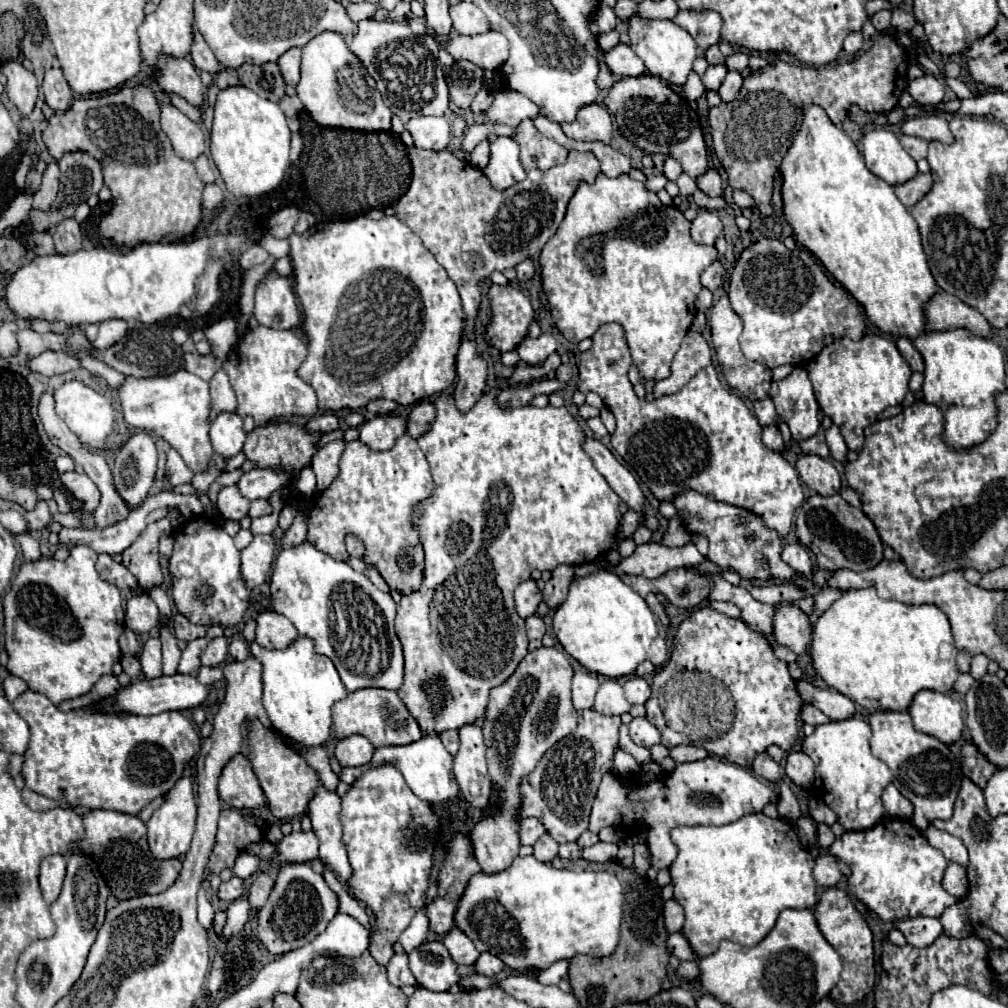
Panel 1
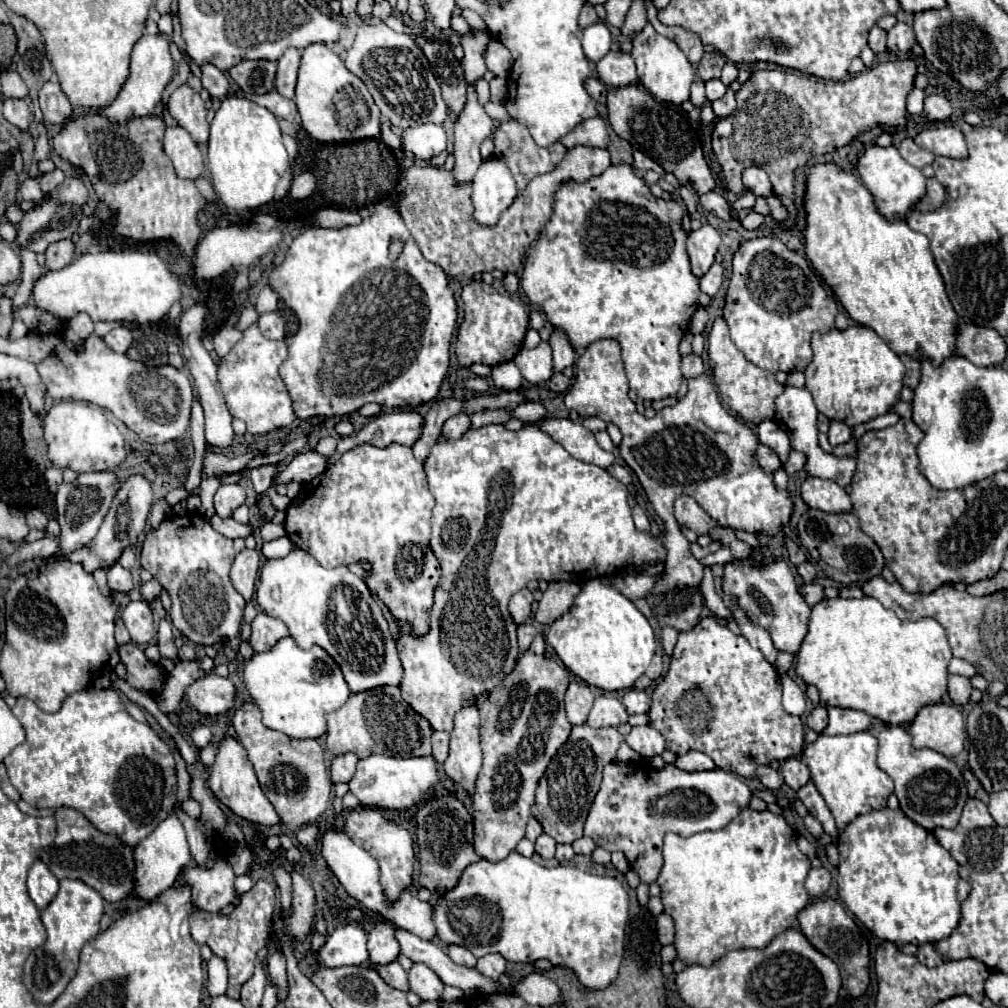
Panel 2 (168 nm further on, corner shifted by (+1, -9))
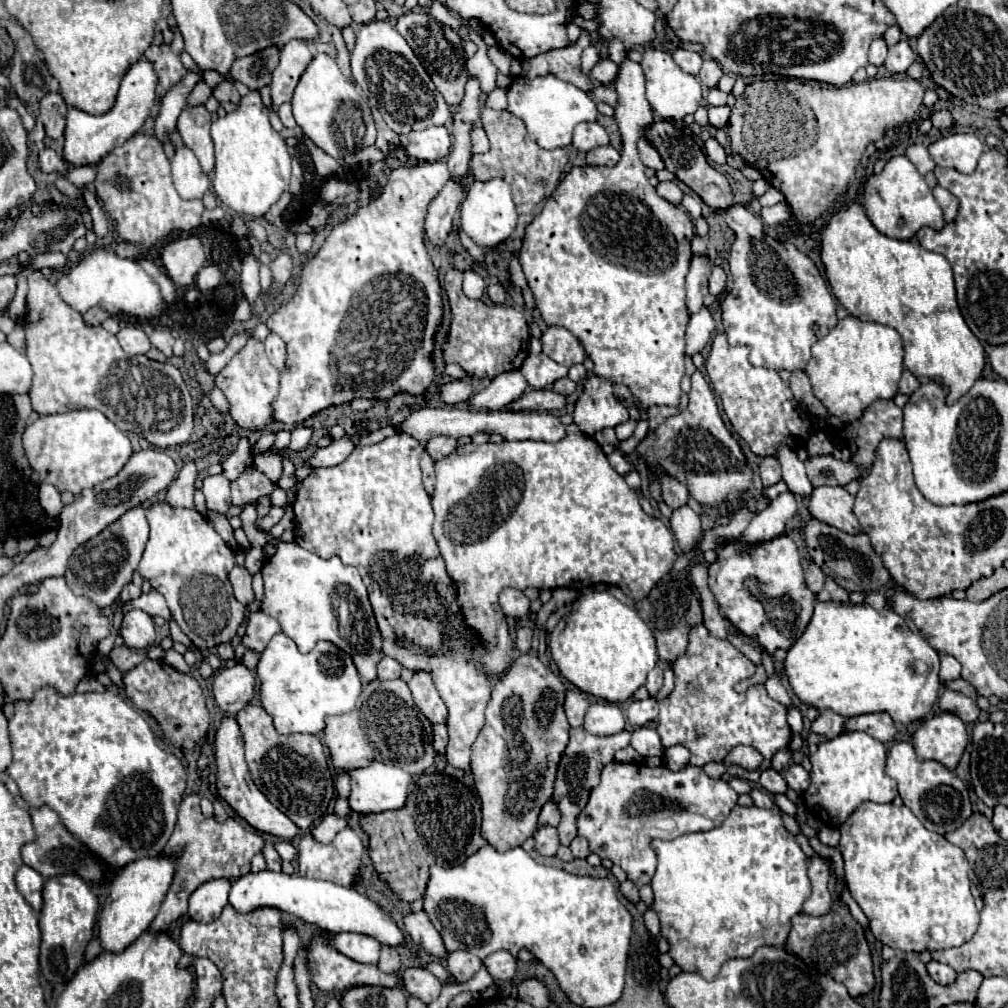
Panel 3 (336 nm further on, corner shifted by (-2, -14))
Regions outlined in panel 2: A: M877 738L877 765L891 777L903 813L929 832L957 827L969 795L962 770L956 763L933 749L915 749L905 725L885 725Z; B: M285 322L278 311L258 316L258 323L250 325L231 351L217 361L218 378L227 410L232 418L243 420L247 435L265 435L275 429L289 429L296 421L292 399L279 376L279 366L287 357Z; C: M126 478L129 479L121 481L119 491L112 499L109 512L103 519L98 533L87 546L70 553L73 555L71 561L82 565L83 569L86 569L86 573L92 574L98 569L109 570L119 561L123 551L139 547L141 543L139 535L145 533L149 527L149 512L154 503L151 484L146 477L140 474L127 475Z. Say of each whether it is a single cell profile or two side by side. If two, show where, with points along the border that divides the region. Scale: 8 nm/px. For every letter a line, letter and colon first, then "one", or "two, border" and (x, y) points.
A: one
B: two, border (257, 324), (259, 331), (265, 337), (283, 340)
C: one

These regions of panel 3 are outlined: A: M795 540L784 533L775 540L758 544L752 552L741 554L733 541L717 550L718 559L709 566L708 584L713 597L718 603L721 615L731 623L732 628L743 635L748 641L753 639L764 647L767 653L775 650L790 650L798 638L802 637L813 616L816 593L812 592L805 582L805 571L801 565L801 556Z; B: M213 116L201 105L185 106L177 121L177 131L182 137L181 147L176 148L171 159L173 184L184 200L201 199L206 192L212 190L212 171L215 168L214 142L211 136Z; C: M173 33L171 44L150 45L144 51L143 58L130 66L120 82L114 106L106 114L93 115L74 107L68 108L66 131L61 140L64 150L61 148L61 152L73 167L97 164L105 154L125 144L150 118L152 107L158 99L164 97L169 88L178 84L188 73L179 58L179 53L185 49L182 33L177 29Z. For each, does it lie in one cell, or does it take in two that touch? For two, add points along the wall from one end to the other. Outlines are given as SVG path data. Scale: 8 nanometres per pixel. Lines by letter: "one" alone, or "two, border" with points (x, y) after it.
A: one
B: two, border (181, 144), (185, 144), (193, 152), (199, 165), (210, 174)
C: two, border (143, 57), (152, 64), (157, 76), (156, 96), (158, 98)

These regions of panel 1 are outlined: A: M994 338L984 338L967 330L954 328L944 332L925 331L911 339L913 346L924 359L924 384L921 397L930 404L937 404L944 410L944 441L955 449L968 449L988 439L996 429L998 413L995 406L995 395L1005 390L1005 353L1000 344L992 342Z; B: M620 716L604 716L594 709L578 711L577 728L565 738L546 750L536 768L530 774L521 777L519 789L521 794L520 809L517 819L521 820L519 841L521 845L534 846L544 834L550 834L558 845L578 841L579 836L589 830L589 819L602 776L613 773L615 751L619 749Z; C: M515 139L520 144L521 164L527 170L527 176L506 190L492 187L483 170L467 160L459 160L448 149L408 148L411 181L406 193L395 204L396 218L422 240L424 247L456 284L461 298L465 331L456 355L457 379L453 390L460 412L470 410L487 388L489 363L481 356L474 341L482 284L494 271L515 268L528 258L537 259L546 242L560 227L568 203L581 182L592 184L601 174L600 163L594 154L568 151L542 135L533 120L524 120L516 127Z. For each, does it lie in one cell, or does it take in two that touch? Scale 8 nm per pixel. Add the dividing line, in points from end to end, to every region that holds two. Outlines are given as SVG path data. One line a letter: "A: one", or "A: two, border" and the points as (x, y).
A: one
B: two, border (521, 820), (524, 817), (535, 817), (547, 832)
C: two, border (569, 151), (567, 158), (562, 163), (547, 169), (532, 168), (527, 171)

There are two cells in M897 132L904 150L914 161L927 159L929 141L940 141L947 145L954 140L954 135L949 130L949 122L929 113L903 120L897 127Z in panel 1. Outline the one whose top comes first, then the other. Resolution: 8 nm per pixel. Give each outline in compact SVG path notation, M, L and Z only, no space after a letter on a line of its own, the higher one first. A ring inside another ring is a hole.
M920 114L915 118L907 118L897 127L898 134L924 138L926 141L940 141L947 145L954 140L949 130L949 122L935 114Z
M899 134L899 137L904 150L914 158L914 161L927 159L929 141L910 135Z

